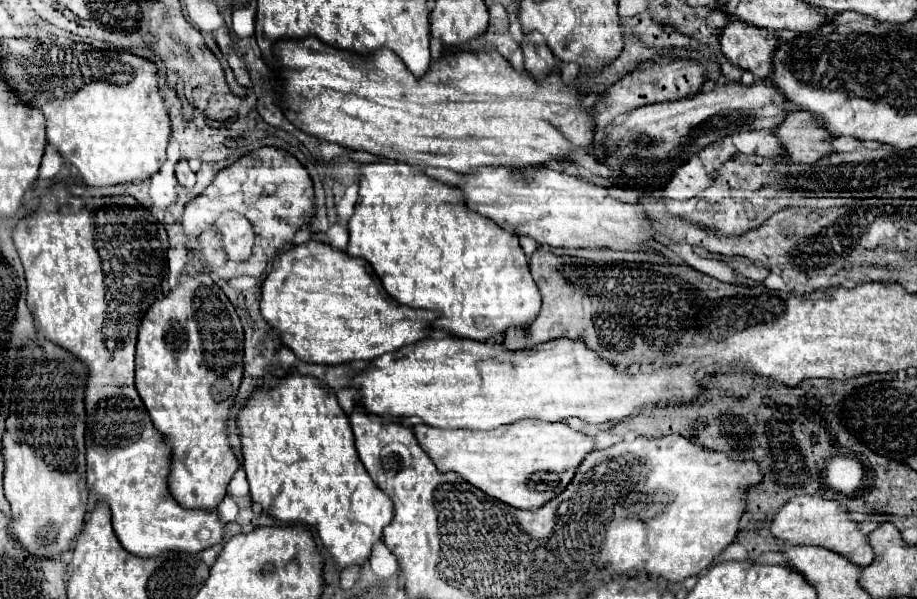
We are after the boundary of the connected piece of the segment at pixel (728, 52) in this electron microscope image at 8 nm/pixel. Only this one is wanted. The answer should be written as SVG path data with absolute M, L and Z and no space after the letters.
M730 21L726 27L722 27L720 45L730 63L754 73L756 79L766 79L766 75L770 75L770 51L774 51L778 45L774 31L770 31L768 39L768 29Z

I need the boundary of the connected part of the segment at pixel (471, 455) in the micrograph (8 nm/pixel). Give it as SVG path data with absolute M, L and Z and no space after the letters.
M522 419L492 431L438 429L424 423L414 425L412 429L440 473L454 471L486 495L514 505L516 509L536 509L558 495L558 491L570 483L578 461L594 447L592 437L570 429L566 423L536 419Z

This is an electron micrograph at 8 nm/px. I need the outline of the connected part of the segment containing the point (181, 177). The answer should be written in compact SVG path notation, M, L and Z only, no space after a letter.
M178 161L176 163L176 179L184 189L192 189L196 183L196 175L188 167L188 161Z

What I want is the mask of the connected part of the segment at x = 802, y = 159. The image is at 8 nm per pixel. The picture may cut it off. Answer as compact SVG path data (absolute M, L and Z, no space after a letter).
M788 111L784 115L784 121L776 129L772 129L772 133L782 143L782 149L786 151L784 157L792 163L816 163L818 157L832 151L830 141L834 137L826 135L826 131L822 131L822 123L818 123L818 119L814 119L814 115L810 115L808 111Z

